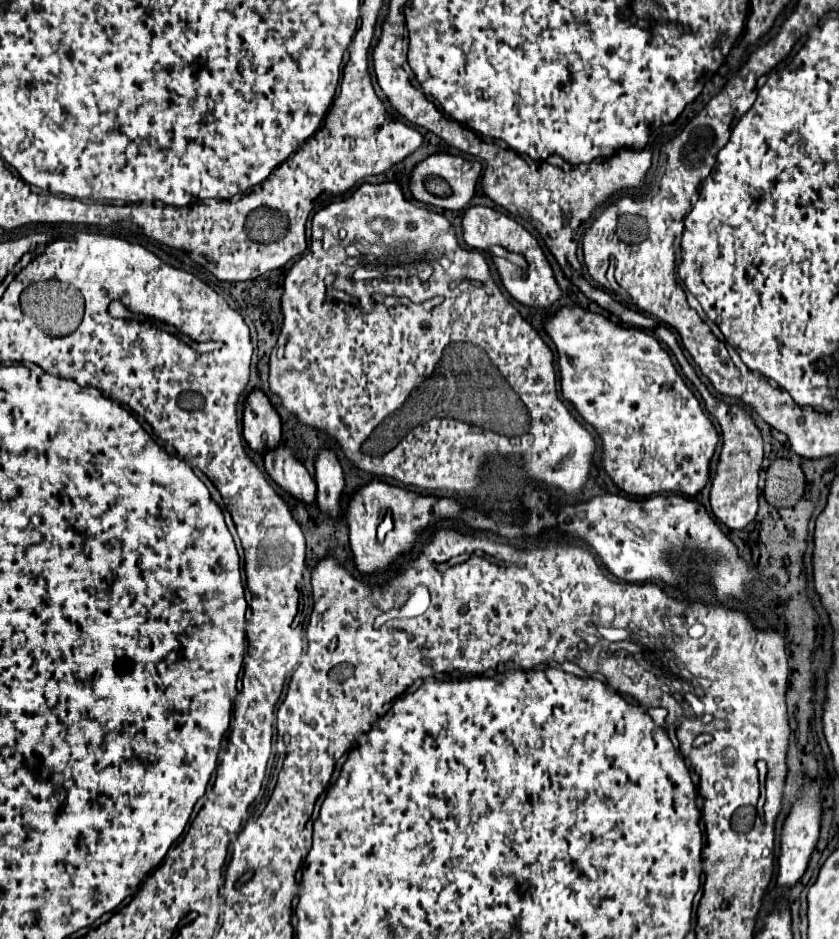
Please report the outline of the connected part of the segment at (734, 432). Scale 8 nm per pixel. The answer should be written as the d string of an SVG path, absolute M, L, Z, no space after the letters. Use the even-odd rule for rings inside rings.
M655 323L651 325L651 331L673 351L677 363L681 365L681 371L683 375L697 387L697 391L701 393L701 397L705 399L705 409L719 421L721 425L721 435L723 435L723 449L721 449L721 457L719 457L719 465L717 465L717 471L713 475L713 481L711 481L711 509L713 509L713 515L723 521L729 529L745 529L757 515L757 501L759 501L759 487L757 487L757 481L759 481L759 471L761 471L761 463L763 463L763 439L761 439L761 433L759 429L755 427L753 419L737 405L727 405L719 399L715 399L707 387L699 381L695 369L689 365L689 361L685 359L683 355L683 349L679 347L675 335Z

